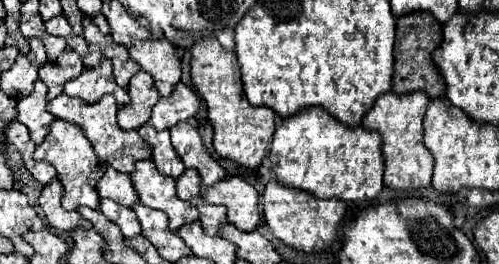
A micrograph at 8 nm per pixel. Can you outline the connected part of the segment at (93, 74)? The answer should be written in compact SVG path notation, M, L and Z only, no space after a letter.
M102 58L100 66L96 68L86 68L78 78L68 80L64 84L64 92L68 96L78 96L84 102L96 102L104 94L112 94L118 102L118 106L124 106L130 102L130 96L126 88L120 88L114 82L112 76L112 62L108 58Z

